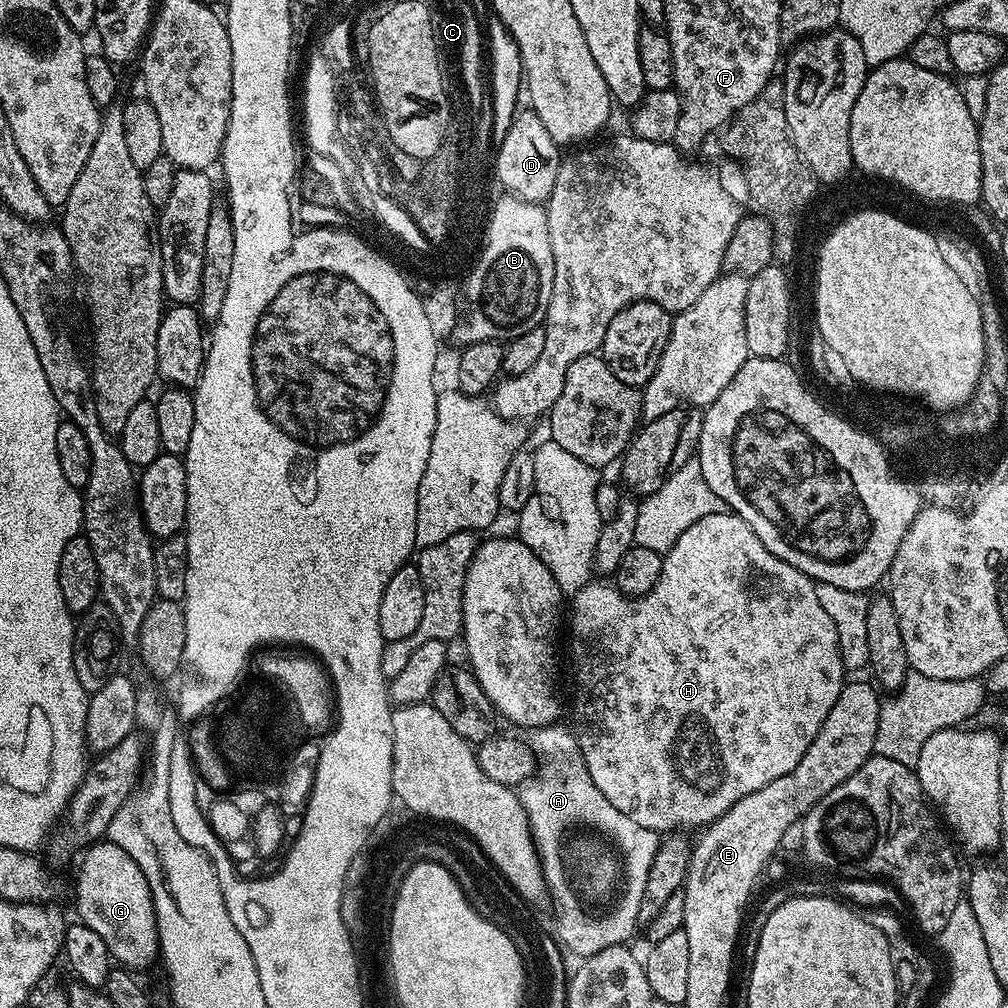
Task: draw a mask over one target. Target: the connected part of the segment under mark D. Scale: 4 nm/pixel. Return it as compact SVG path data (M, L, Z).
M531 110L517 111L510 122L505 140L495 149L494 170L498 174L496 182L505 193L517 196L520 200L529 200L531 204L547 201L554 190L554 178L558 178L558 166L562 159L561 145L550 138L542 118Z

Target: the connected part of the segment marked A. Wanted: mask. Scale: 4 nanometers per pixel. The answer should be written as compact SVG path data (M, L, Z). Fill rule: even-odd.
M560 722L547 724L545 728L531 733L530 747L539 761L538 774L519 785L518 795L532 827L536 850L540 853L547 895L552 895L552 904L556 907L554 936L568 952L577 952L577 957L583 958L598 954L598 950L606 950L606 946L628 944L636 928L641 927L638 910L642 906L642 894L646 894L646 878L650 878L650 866L654 866L654 854L660 849L662 836L659 832L638 826L638 822L622 814L622 810L618 810L607 800L606 794L594 786L571 727L564 725L563 728L562 725ZM575 824L597 828L602 835L609 836L624 859L624 893L617 898L612 912L605 916L587 916L580 909L579 898L572 896L572 888L568 885L568 872L560 857L560 839L564 831Z

